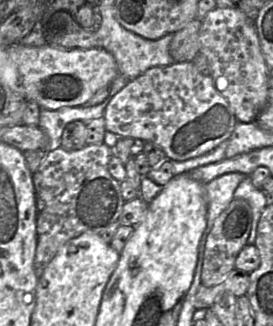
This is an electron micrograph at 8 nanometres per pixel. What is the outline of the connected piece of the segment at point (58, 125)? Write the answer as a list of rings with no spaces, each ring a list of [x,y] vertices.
[[[112,98],[94,106],[62,107],[56,110],[41,108],[39,127],[48,136],[48,151],[61,146],[61,137],[66,125],[81,120],[85,123],[104,115],[104,111]]]

